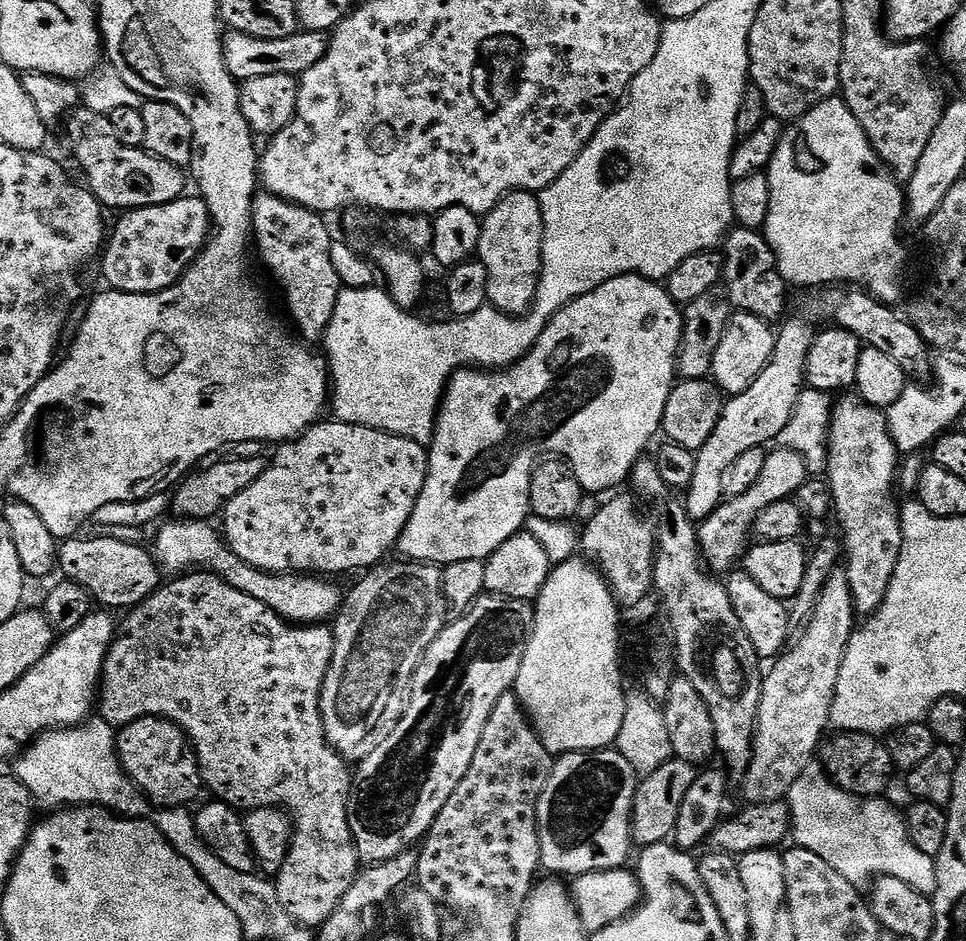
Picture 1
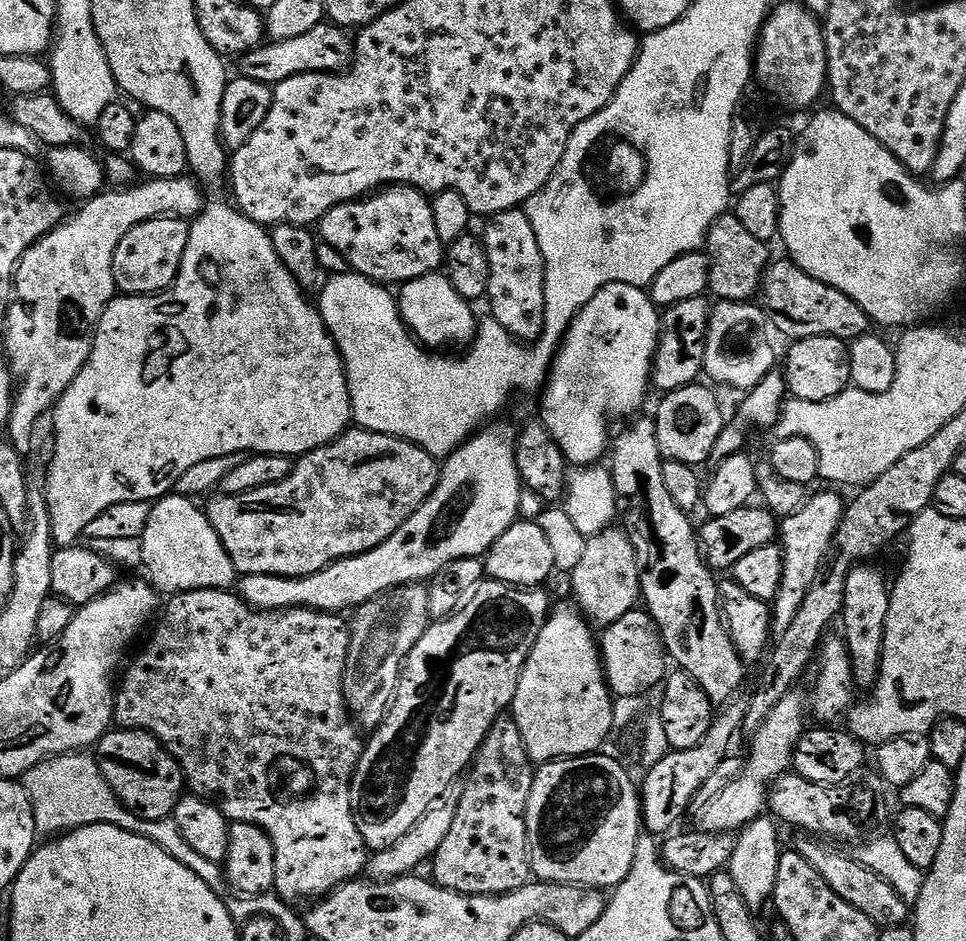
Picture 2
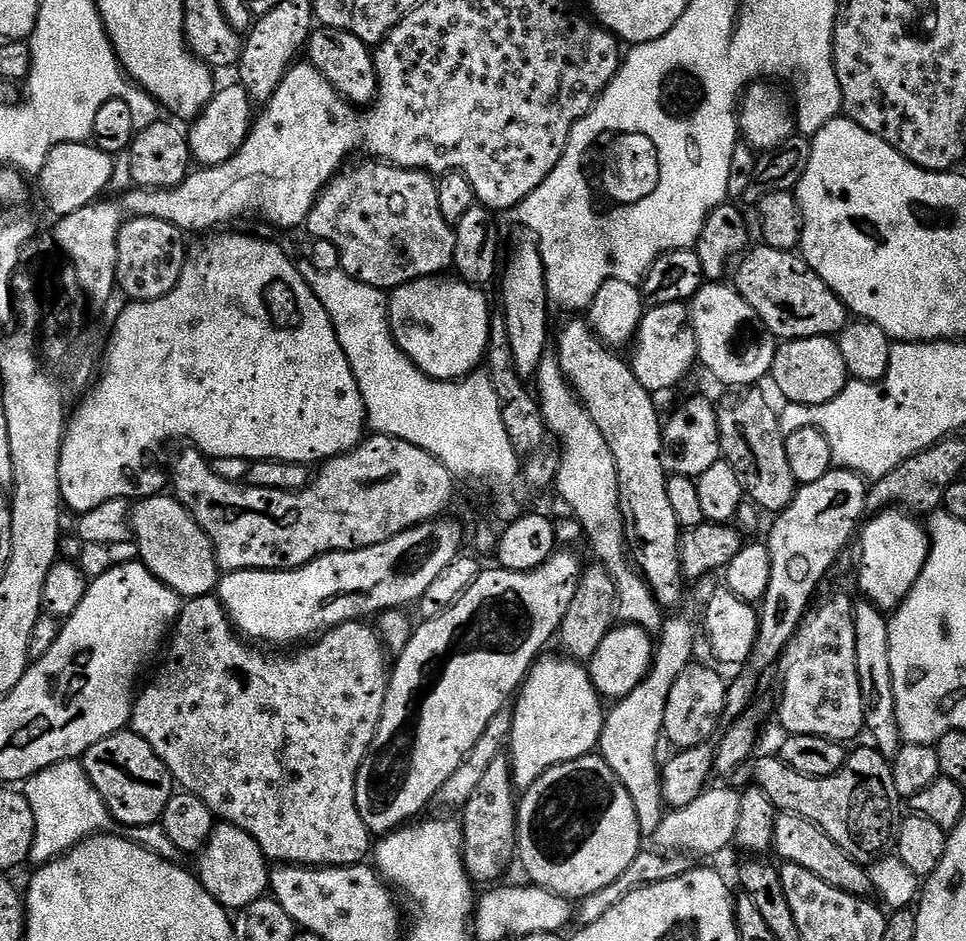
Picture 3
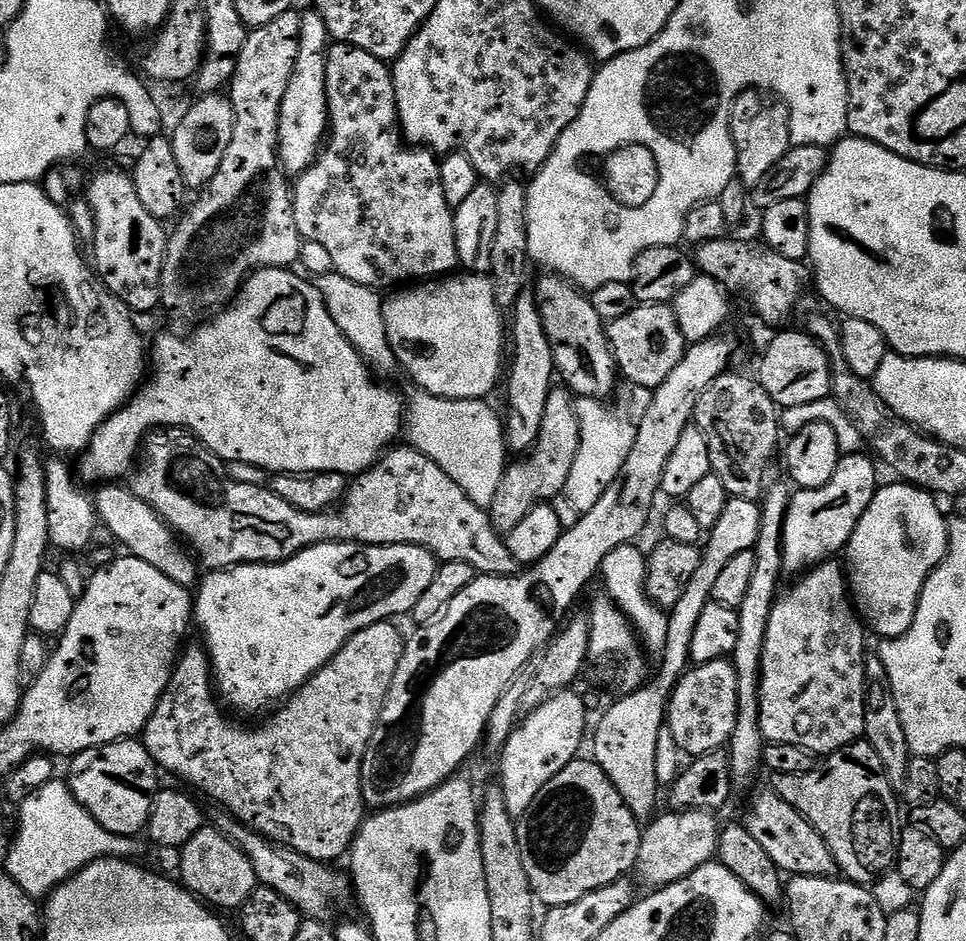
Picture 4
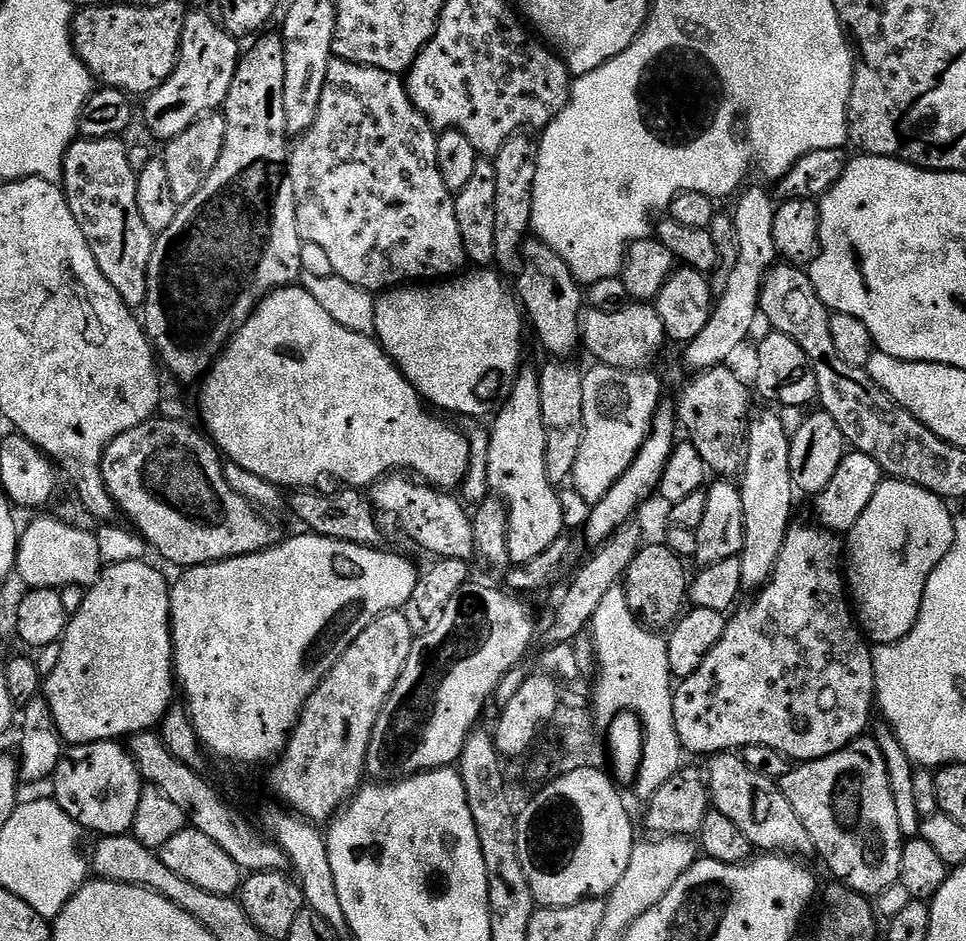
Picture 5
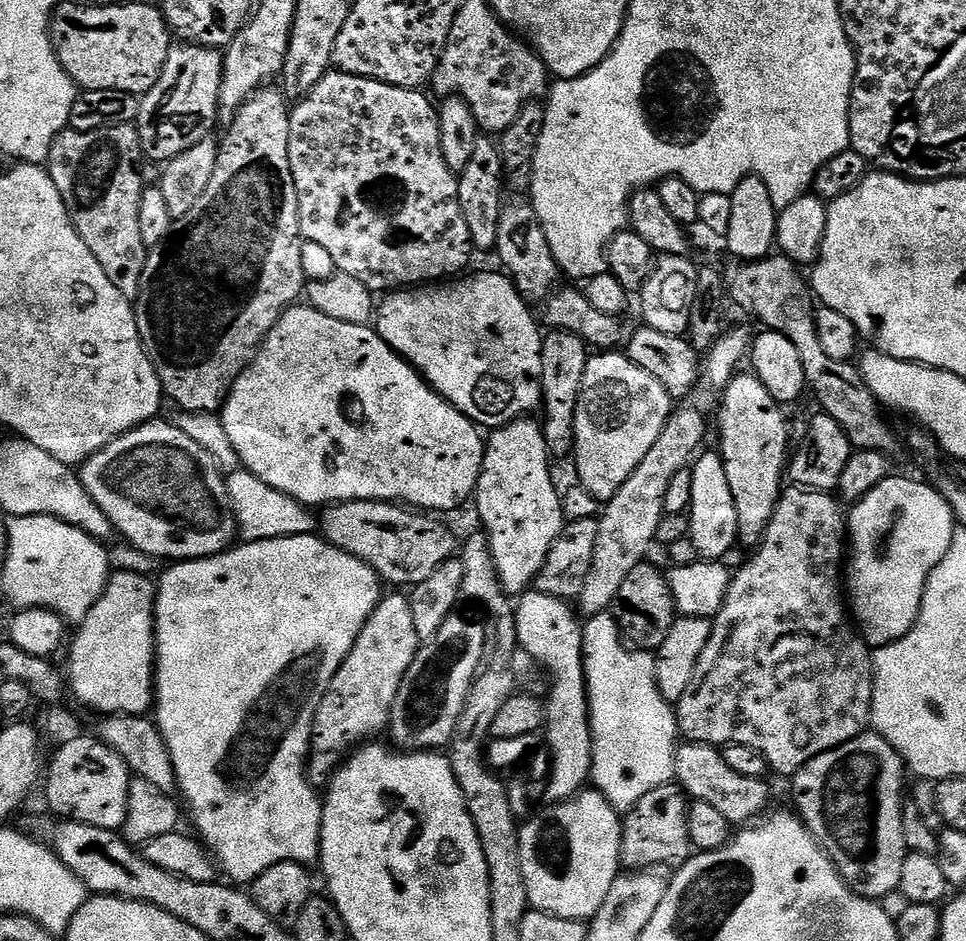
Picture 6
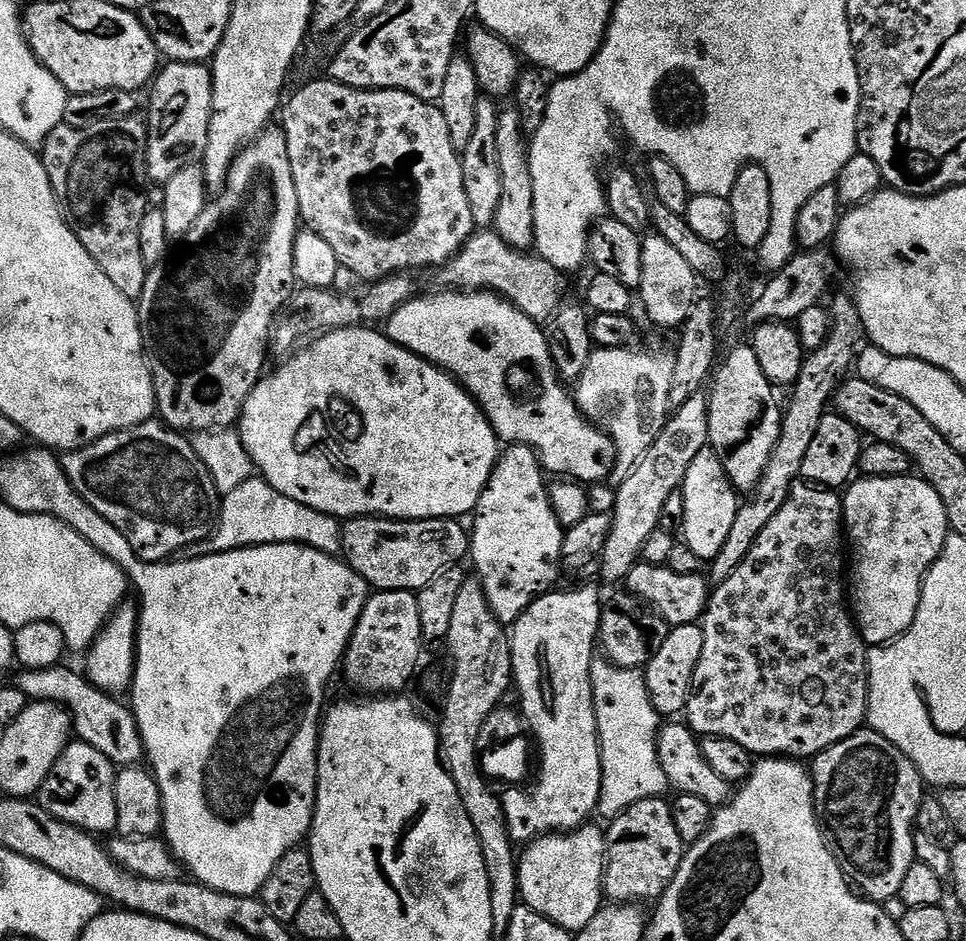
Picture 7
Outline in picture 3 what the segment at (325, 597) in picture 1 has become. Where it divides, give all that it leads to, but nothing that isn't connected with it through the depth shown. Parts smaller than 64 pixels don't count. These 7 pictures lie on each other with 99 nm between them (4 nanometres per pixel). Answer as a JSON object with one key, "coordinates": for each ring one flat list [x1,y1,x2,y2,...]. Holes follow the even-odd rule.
{"coordinates":[[175,495,147,496,144,500,135,501,130,512,130,523,134,544,140,547,139,559,163,584,173,588,181,598,211,596,217,591,222,579,222,569,216,560,216,551,212,548,210,538,198,526,195,518,181,506]]}

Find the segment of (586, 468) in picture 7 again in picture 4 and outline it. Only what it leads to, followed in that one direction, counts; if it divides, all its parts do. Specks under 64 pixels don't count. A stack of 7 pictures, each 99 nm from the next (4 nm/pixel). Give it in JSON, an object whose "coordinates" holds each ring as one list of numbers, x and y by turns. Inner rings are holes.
{"coordinates":[[480,274,460,275,432,278,385,295,382,303,386,338,394,350,397,365,408,371,417,389,447,400,484,400,502,380,500,363,506,360,506,324,500,321,502,310,496,305,491,279]]}

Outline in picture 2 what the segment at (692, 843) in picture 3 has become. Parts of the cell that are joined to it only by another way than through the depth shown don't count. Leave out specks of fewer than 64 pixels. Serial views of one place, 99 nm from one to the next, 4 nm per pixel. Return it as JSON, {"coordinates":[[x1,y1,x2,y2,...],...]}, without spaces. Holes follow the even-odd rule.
{"coordinates":[[800,690,788,692,786,698,782,698,774,710,770,710,764,725,751,737,752,753,746,756,744,771,739,778,730,782,730,786,718,793,706,807,699,809,699,831,736,834,765,811,764,803,770,800,770,786,775,785,776,779,792,768,792,756,798,742,804,737,808,716,810,720,810,700]]}

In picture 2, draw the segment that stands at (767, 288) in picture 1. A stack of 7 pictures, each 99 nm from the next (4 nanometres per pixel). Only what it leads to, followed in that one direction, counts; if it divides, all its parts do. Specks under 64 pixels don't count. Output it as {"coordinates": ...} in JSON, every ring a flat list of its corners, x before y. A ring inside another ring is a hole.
{"coordinates":[[735,214,719,216,710,226,706,241,706,255,710,266,708,292,716,295,717,301,738,302,739,304,751,301,759,293,764,283,764,271,770,263,769,245,758,242,738,222]]}

